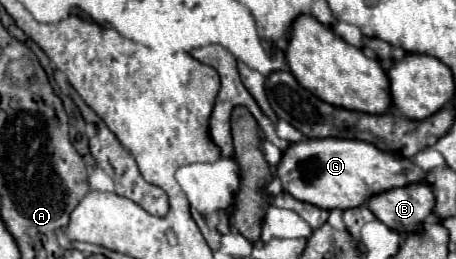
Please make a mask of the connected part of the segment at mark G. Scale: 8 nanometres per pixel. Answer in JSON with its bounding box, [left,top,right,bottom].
[277,137,427,211]

